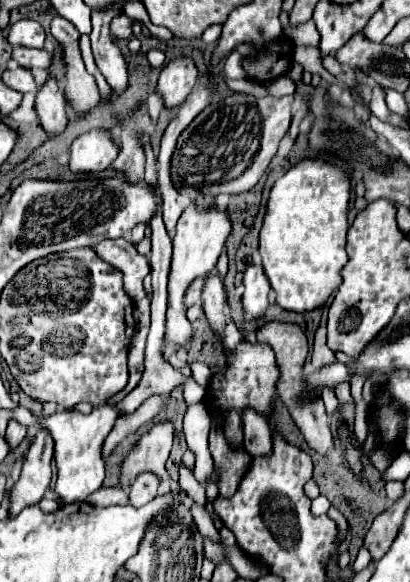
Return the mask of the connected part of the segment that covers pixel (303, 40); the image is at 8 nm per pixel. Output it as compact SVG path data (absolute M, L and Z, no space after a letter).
M282 18L282 28L284 28L284 34L288 40L292 40L292 44L296 46L314 46L318 48L320 44L320 36L318 36L318 30L314 26L314 22L304 22L300 26L290 26L288 24L288 18Z

